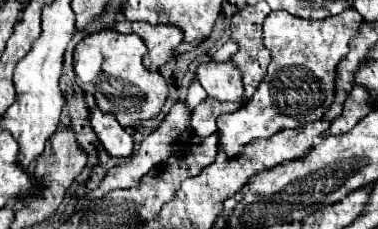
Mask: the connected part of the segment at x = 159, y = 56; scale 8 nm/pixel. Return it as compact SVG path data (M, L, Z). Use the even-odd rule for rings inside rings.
M122 20L117 22L115 29L123 34L134 32L138 34L146 46L148 46L148 54L144 56L144 66L158 70L162 64L174 60L174 52L178 48L178 44L182 42L182 34L178 26L172 24L156 24L150 26L146 22L130 22Z

